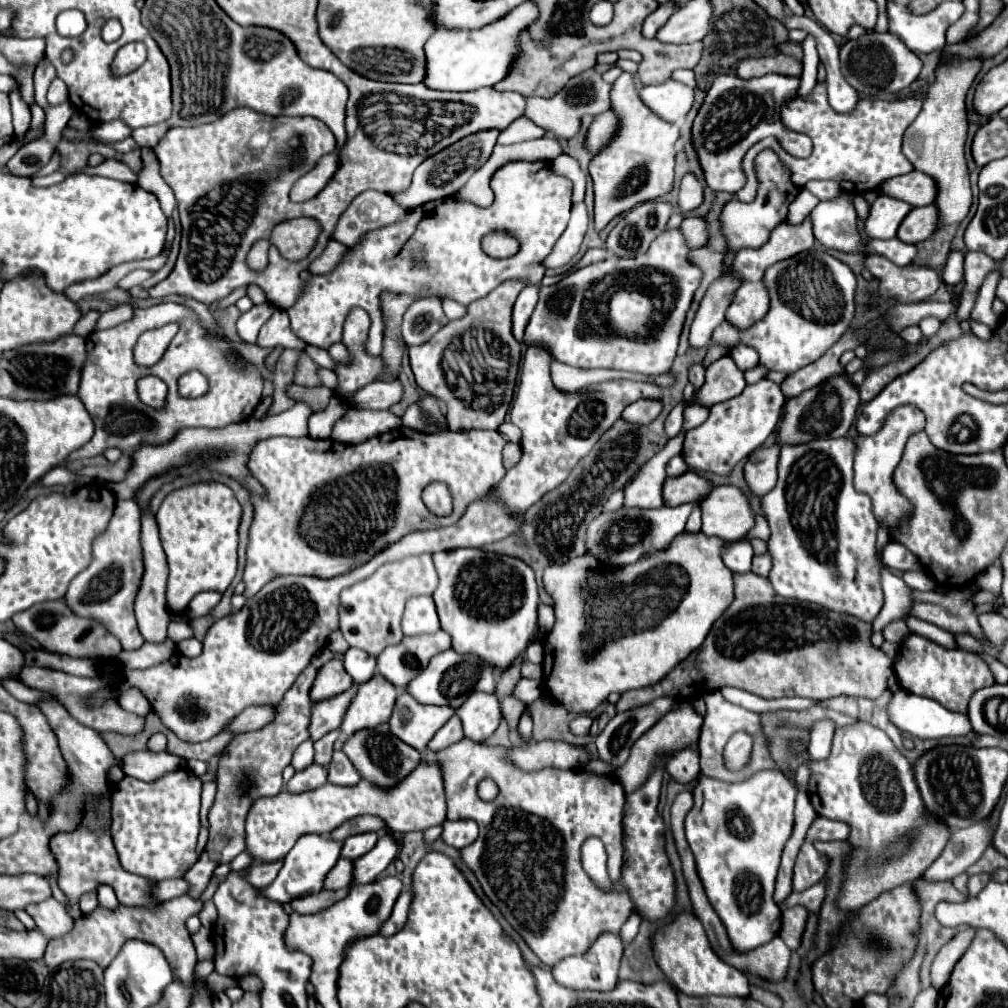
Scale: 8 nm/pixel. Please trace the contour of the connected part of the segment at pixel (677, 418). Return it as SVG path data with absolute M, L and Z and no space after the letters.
M684 402L678 403L675 408L671 410L665 421L665 432L668 438L675 437L682 429Z

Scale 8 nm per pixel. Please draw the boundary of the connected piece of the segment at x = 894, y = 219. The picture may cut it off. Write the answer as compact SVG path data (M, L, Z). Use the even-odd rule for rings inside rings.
M879 194L871 206L871 214L865 222L865 234L869 238L889 240L895 238L901 220L911 212L911 204L891 198L887 194Z

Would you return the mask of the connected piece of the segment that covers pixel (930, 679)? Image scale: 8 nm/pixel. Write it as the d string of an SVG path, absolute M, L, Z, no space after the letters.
M909 634L903 640L899 650L899 662L895 662L895 678L901 688L911 690L919 696L933 698L941 702L947 710L963 714L967 714L967 702L971 700L971 694L975 694L975 690L995 684L993 672L981 656L961 650L947 650L919 634Z

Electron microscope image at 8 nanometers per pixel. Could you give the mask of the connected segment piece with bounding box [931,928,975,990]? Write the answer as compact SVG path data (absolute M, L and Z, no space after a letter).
M969 928L969 930L963 930L961 934L957 934L955 938L951 938L951 942L947 942L941 952L937 954L933 966L931 966L931 980L933 980L933 986L937 990L941 990L947 982L949 982L949 976L951 976L951 970L955 968L955 964L959 962L959 958L965 954L965 950L969 948L971 940L975 936L975 930Z

